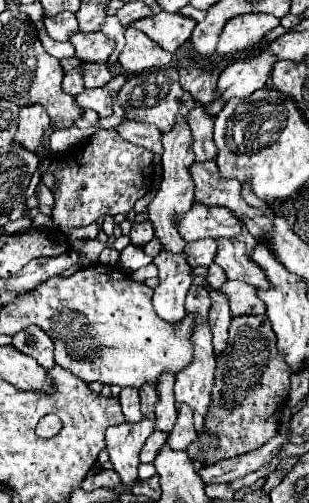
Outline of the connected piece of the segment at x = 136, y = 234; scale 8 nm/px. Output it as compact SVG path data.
M135 222L133 228L131 228L129 238L131 238L133 246L141 248L141 246L145 246L153 238L153 226L149 222Z

